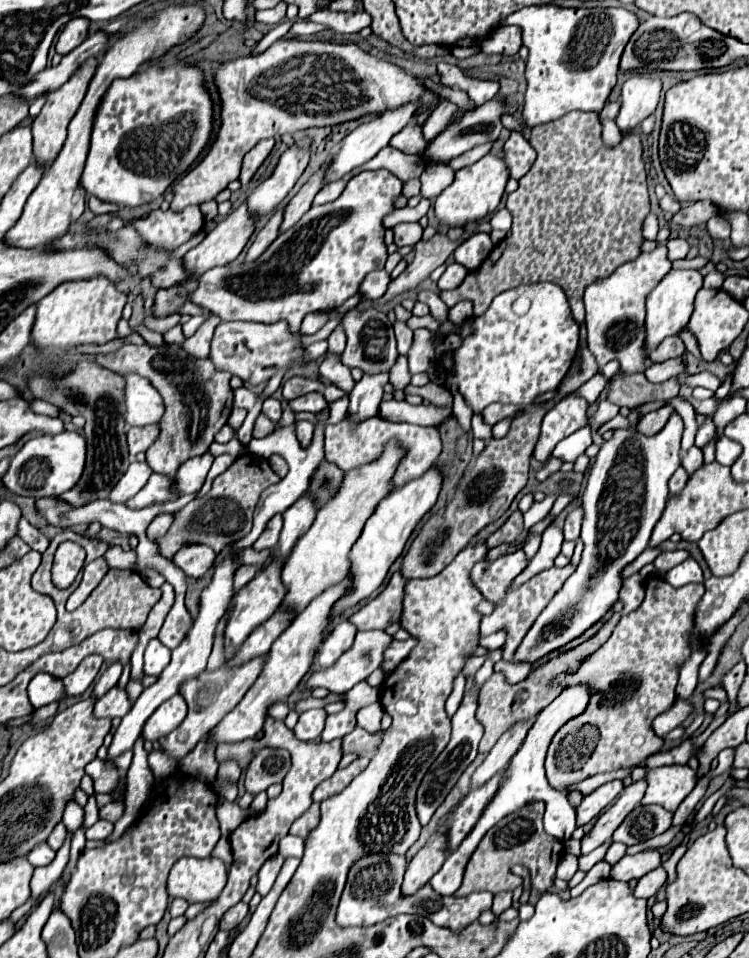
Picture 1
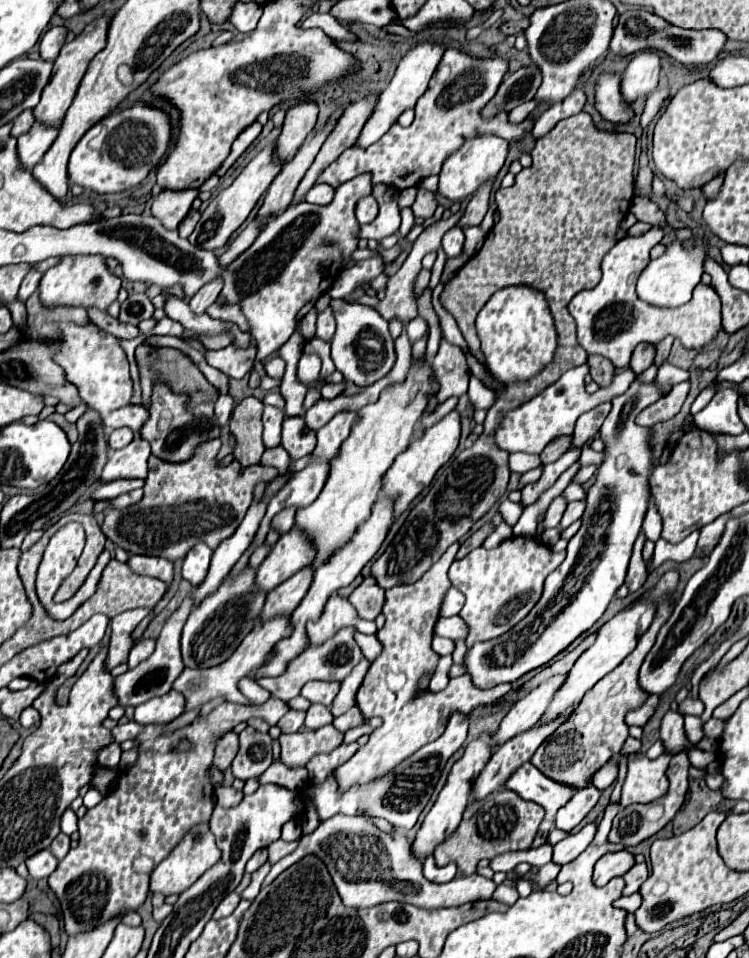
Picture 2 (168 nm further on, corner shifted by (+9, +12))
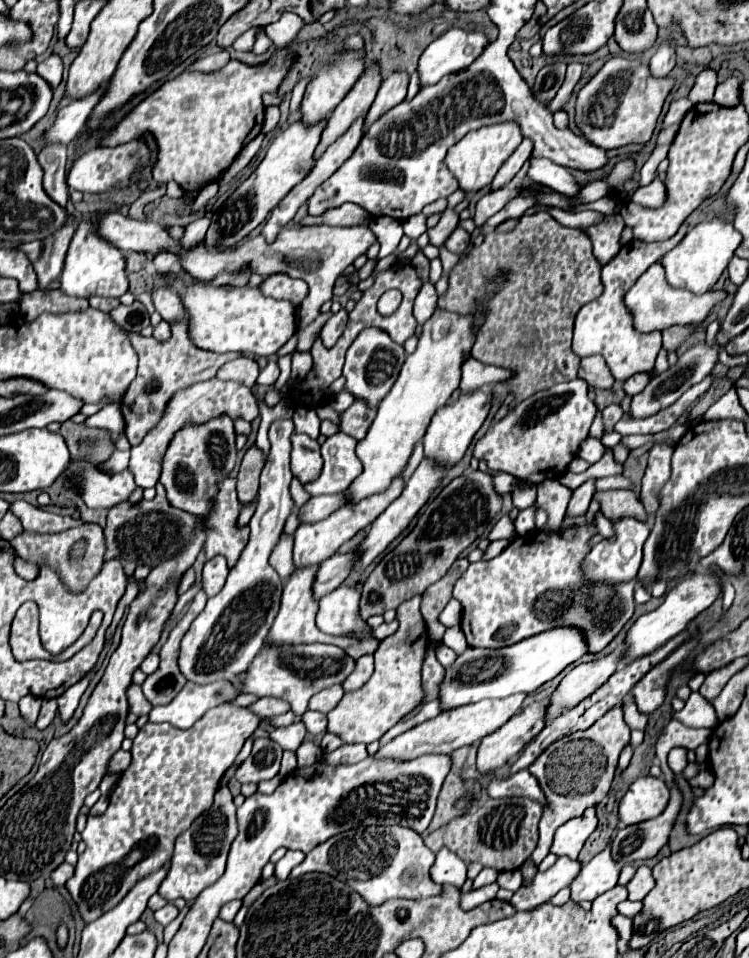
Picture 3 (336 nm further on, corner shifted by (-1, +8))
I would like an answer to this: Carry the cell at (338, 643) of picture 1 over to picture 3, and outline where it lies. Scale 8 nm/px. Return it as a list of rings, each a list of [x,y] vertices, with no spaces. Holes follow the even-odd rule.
[[[341,584],[337,590],[321,598],[317,626],[325,634],[343,636],[353,630],[369,630],[359,616],[359,592],[353,586]]]

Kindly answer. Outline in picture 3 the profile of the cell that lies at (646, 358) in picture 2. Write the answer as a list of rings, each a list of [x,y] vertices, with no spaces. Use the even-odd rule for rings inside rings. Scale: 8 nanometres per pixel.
[[[635,374],[635,376],[631,376],[631,378],[623,384],[623,390],[625,390],[627,396],[639,394],[639,392],[647,386],[647,382],[649,382],[649,376],[647,376],[647,374]]]

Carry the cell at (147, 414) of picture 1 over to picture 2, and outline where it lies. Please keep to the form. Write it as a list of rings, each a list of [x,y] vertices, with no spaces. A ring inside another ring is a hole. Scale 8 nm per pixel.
[[[65,324],[63,326],[63,346],[57,352],[55,362],[63,366],[67,380],[79,388],[81,402],[101,412],[101,416],[107,416],[109,412],[117,408],[131,406],[133,378],[129,370],[129,360],[115,336],[99,332],[95,326],[83,328],[75,324]]]

